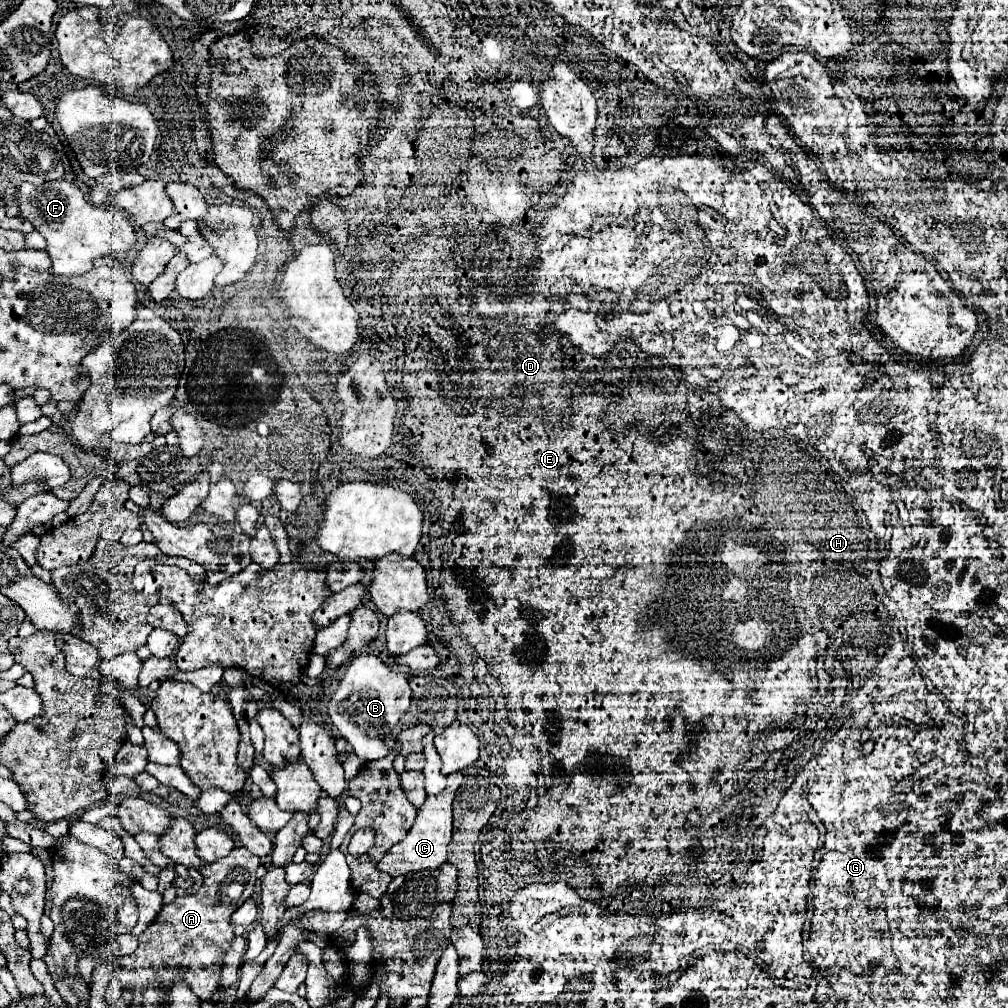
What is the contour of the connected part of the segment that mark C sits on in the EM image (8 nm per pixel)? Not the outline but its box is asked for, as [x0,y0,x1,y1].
[380,771,464,875]

